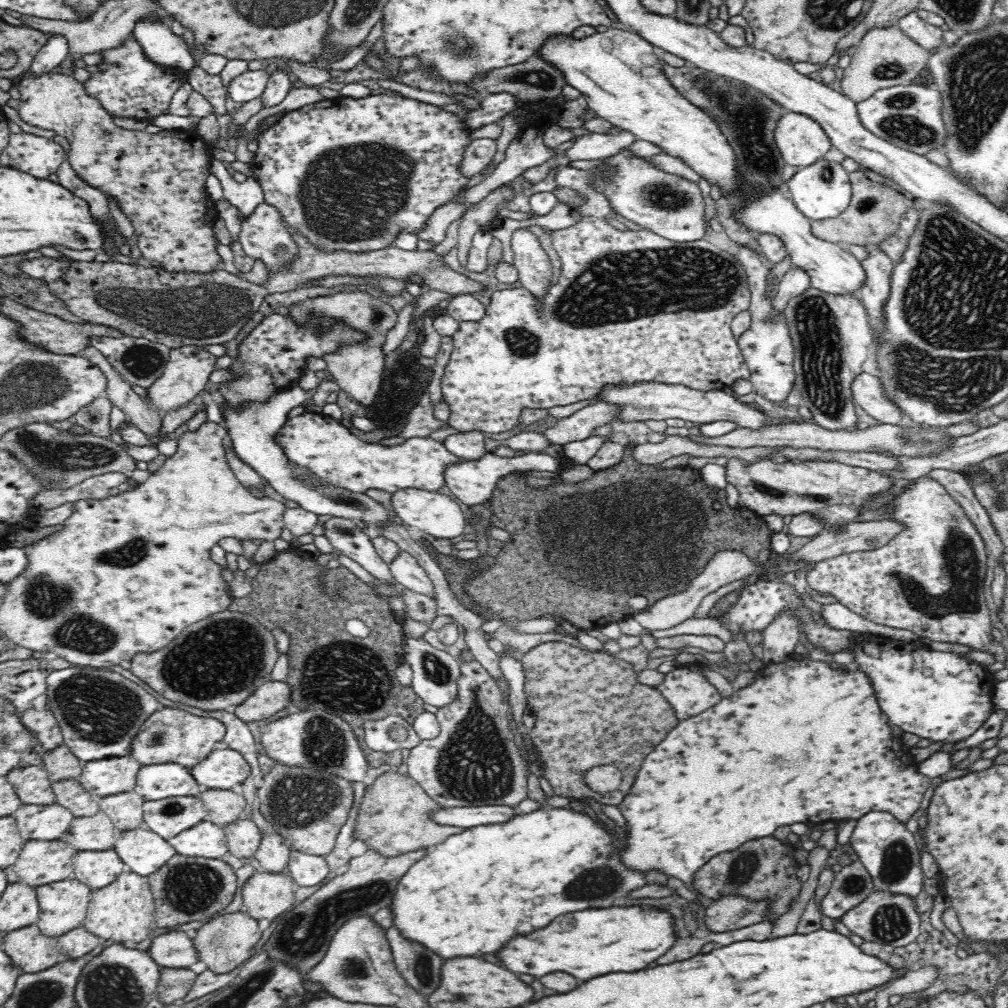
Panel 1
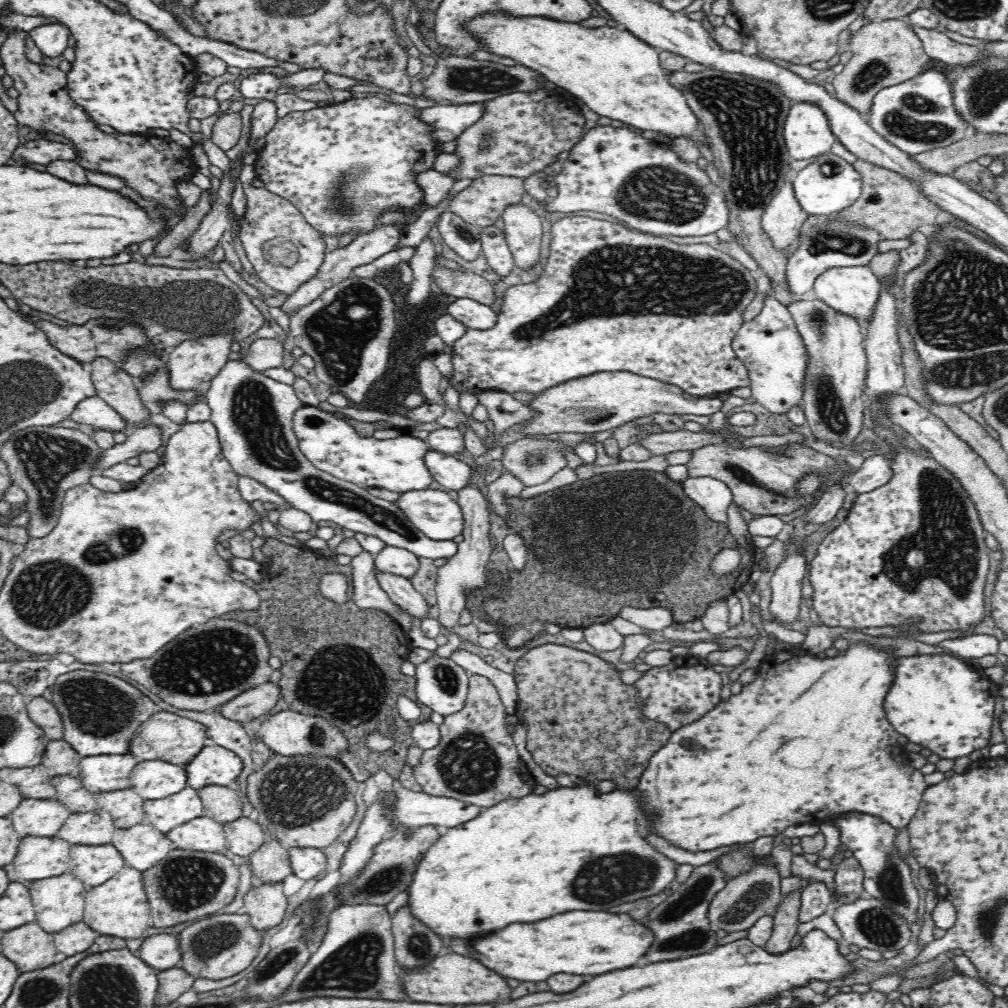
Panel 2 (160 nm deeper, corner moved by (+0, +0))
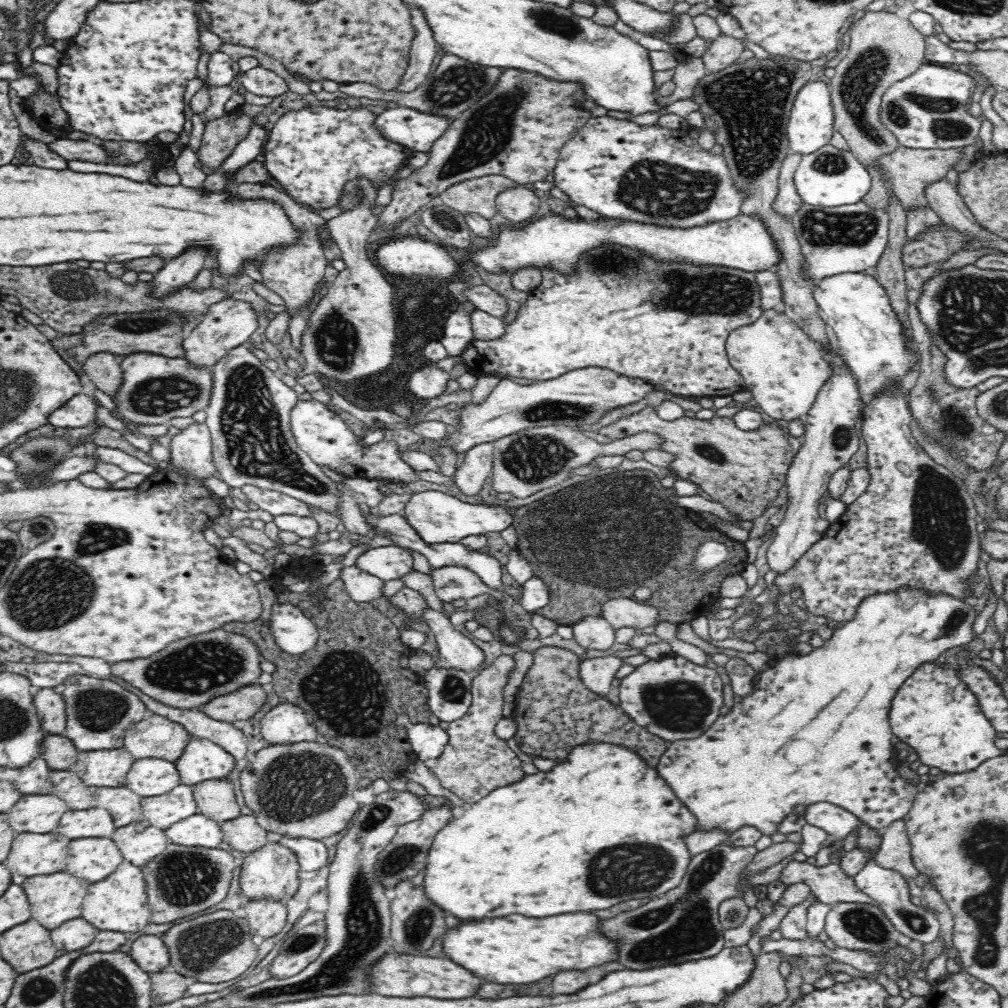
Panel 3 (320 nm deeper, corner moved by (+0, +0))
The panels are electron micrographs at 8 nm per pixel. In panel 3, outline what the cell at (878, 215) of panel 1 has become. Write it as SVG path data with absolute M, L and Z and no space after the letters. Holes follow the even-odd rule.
M900 146L894 152L879 158L885 176L889 178L887 183L880 179L880 171L878 169L874 169L874 167L867 168L871 176L871 189L864 196L864 203L887 209L893 194L906 211L910 206L928 206L926 197L924 197L926 184L934 182L934 180L944 179L948 168L954 166L960 158L962 158L962 152L958 151L957 148L920 149Z

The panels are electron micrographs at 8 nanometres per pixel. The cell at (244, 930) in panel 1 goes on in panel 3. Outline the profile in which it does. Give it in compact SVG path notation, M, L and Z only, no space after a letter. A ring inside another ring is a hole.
M218 910L212 914L204 914L192 920L182 920L178 924L174 924L161 936L166 949L170 956L169 969L174 972L192 977L198 982L219 983L232 978L238 978L244 974L252 962L256 960L258 948L252 941L253 935L250 932L249 924L245 918L238 918L234 912L230 910Z

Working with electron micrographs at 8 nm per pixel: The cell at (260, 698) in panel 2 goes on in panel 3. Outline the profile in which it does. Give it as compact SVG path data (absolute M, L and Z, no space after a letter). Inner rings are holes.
M252 684L244 686L234 692L214 697L203 704L199 709L208 717L222 722L236 722L236 720L248 720L260 710L266 693L262 685Z

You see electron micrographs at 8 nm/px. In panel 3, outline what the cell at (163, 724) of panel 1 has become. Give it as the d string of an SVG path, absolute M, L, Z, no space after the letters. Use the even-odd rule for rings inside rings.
M148 715L126 730L123 748L134 759L156 757L170 762L180 758L190 733L180 723L172 722L160 715Z

